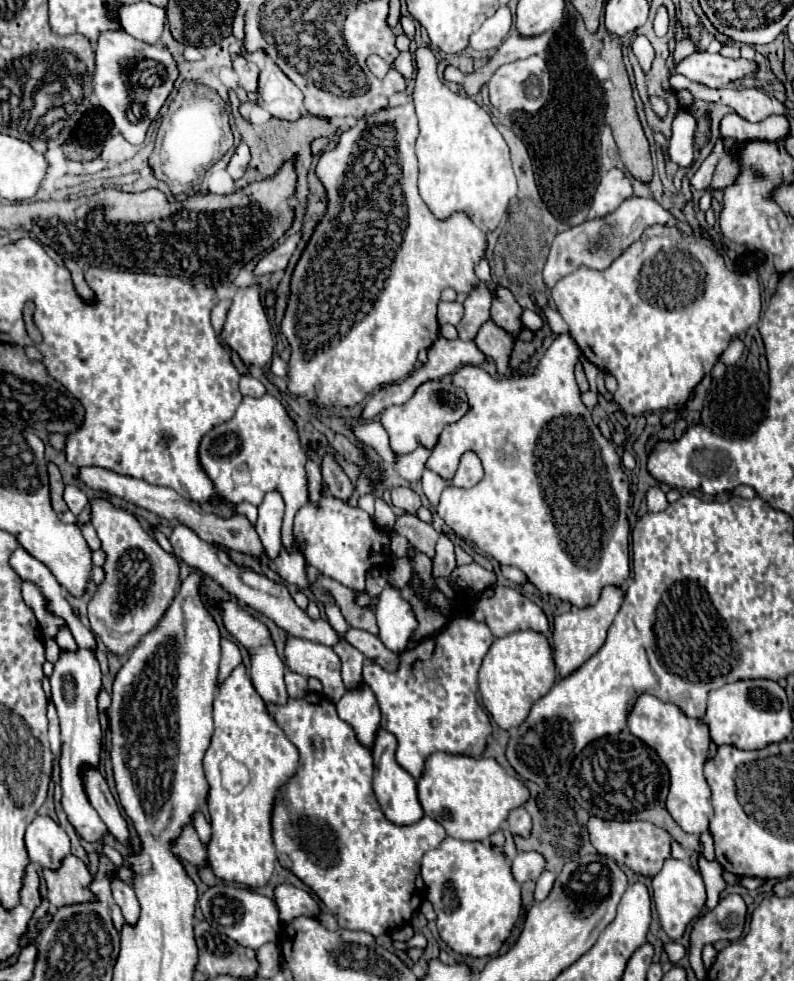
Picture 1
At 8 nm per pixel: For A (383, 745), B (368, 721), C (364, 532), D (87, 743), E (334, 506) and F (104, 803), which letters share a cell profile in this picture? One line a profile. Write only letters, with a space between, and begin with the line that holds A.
A
B
C E
D
F

